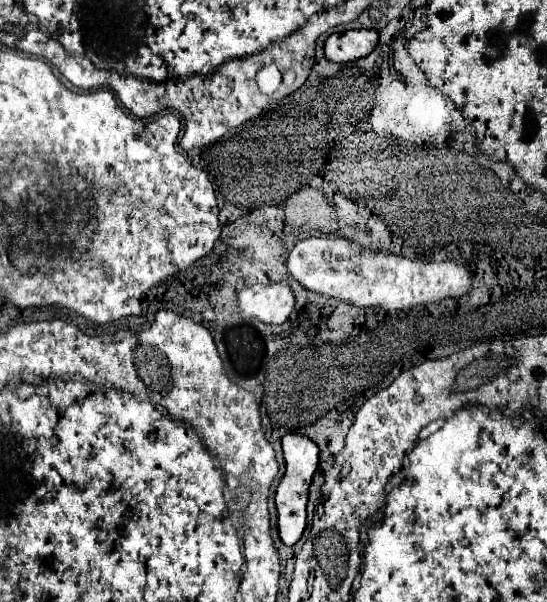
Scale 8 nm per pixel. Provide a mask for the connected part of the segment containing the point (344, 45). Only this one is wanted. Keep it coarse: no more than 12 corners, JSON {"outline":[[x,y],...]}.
{"outline":[[376,30],[332,34],[324,44],[330,62],[344,64],[374,50]]}

